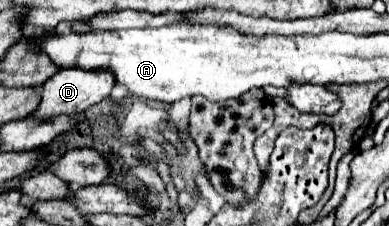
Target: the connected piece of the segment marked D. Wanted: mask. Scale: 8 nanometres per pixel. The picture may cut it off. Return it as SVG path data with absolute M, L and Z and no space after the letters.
M67 68L67 72L59 70L51 80L47 80L43 84L43 100L33 116L37 116L37 118L39 116L53 118L59 114L75 116L75 114L87 110L89 106L105 100L111 94L113 84L115 84L115 76L111 76L111 72L79 72L79 68Z

